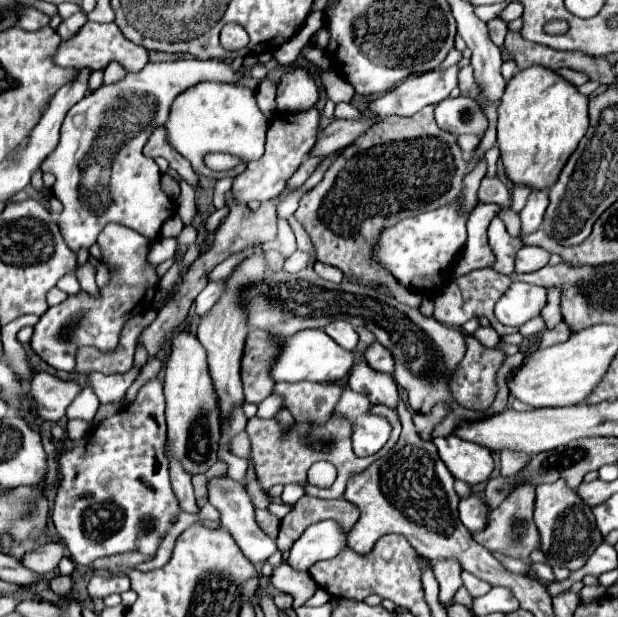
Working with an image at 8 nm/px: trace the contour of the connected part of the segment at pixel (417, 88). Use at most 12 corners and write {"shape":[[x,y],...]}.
{"shape":[[459,67],[411,75],[373,99],[379,117],[415,115],[449,97]]}

